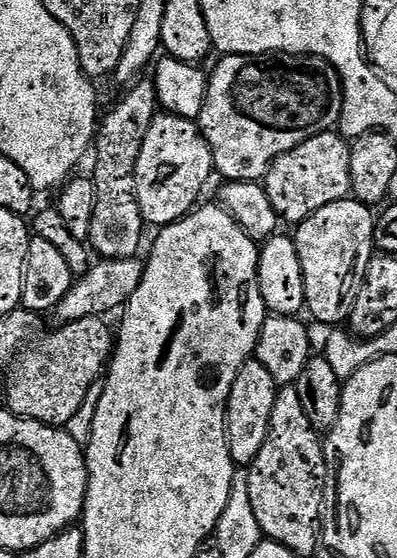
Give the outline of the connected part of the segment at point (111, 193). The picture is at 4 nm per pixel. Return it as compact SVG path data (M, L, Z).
M140 78L127 89L128 92L108 113L103 113L102 121L97 125L96 139L94 141L94 174L92 181L95 189L95 208L92 214L91 228L89 230L89 247L101 259L121 260L136 256L142 244L142 236L146 225L141 217L141 208L136 202L136 168L138 154L141 153L141 144L145 141L146 131L158 115L156 102L156 85L151 79Z

